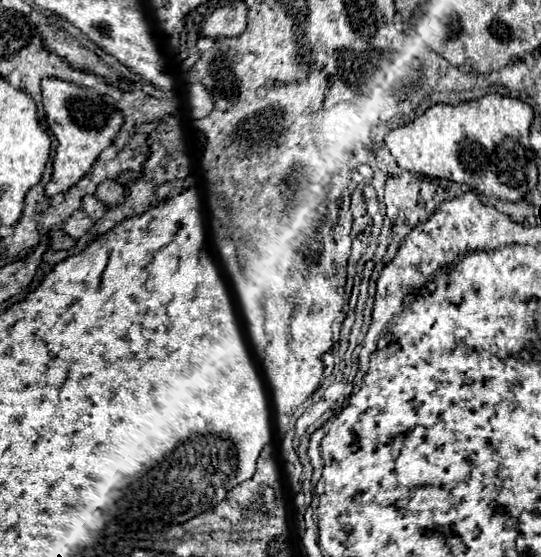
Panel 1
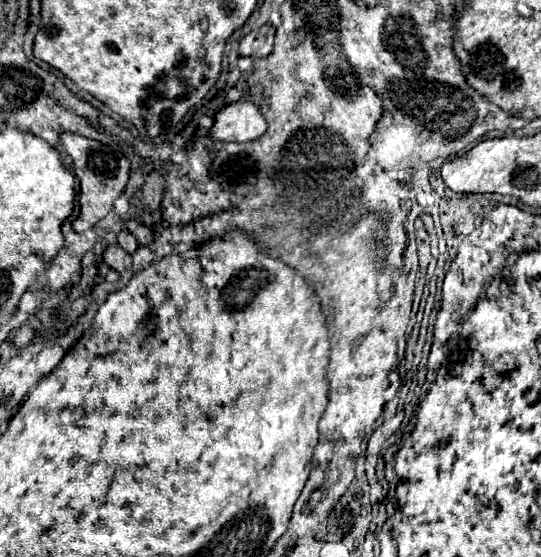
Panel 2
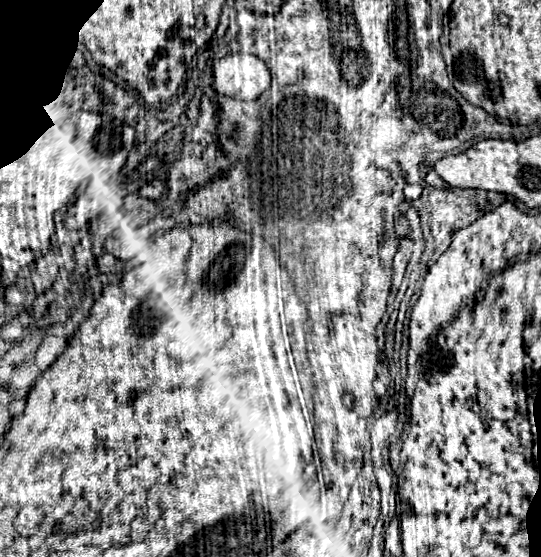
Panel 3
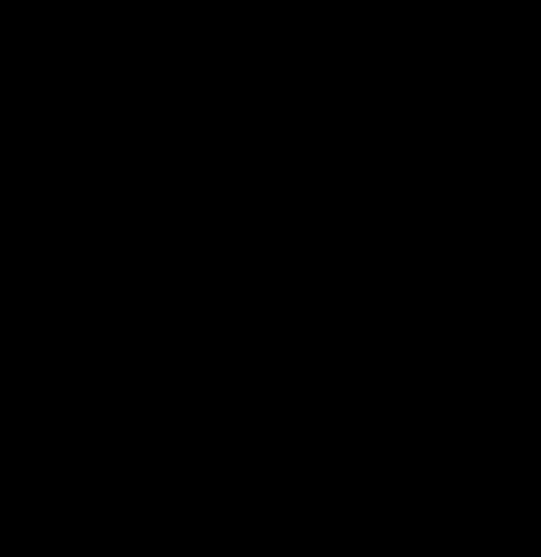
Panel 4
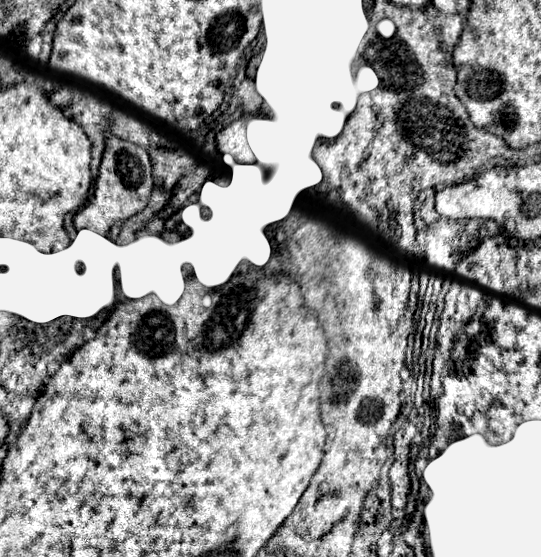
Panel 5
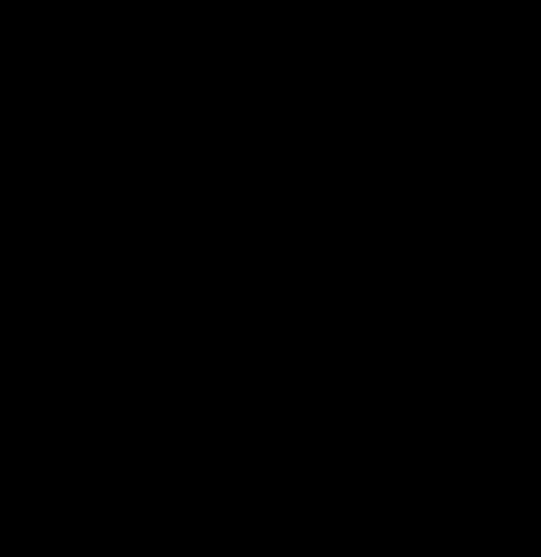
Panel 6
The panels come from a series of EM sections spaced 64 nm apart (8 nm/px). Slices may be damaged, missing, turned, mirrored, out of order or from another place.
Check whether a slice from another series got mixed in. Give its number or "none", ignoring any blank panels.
none

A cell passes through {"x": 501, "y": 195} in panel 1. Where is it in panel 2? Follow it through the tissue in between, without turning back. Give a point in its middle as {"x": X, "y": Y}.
{"x": 540, "y": 168}

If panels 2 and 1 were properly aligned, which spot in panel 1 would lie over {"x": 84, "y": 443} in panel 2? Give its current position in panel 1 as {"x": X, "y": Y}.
{"x": 25, "y": 386}

